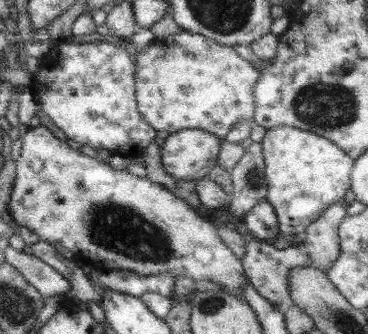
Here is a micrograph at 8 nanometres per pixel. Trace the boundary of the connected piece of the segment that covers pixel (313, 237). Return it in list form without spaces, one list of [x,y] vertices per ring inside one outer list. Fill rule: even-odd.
[[[343,202],[331,204],[319,218],[316,218],[306,228],[302,242],[307,256],[317,269],[327,270],[340,253],[340,238],[338,228],[347,215],[347,207]]]

